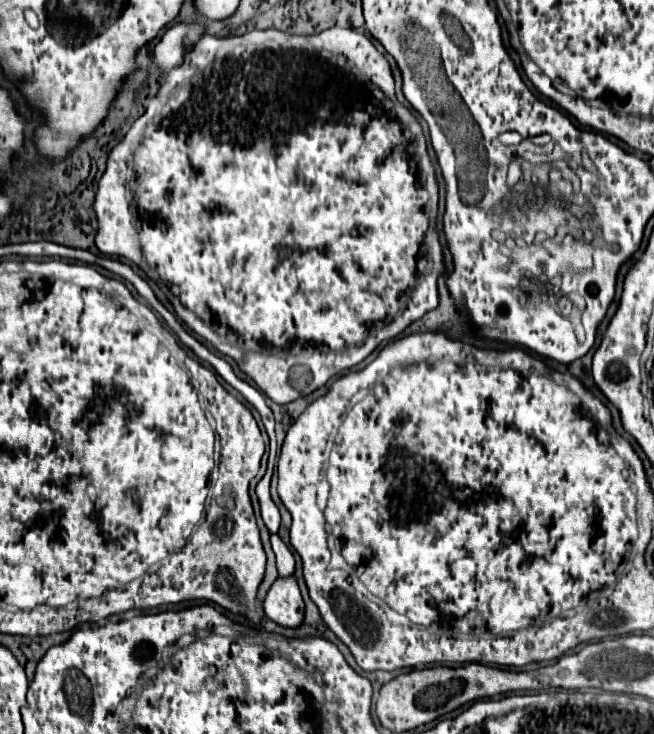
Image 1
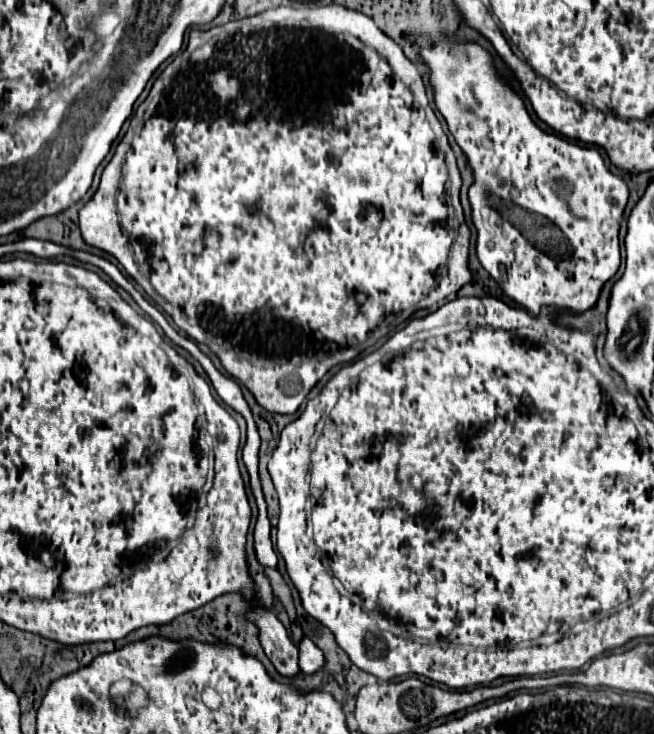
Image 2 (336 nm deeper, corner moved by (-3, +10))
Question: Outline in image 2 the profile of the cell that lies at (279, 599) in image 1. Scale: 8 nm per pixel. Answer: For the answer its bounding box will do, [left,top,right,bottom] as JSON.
[298,636,324,674]

